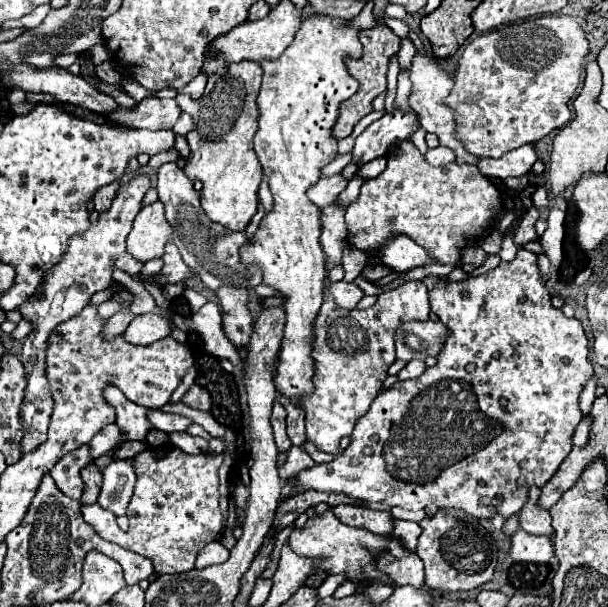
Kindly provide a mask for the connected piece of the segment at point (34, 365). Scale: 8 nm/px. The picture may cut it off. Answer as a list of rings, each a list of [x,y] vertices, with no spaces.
[[[137,173],[129,181],[125,181],[117,189],[113,205],[107,211],[103,211],[97,223],[91,223],[87,231],[83,231],[81,235],[73,235],[69,239],[69,247],[67,253],[61,257],[61,263],[57,263],[57,267],[51,267],[51,271],[43,275],[43,281],[37,287],[35,295],[31,295],[25,303],[21,303],[21,307],[17,307],[21,319],[31,323],[31,333],[25,337],[21,353],[21,361],[27,371],[27,391],[25,391],[25,403],[21,407],[21,421],[25,427],[25,439],[21,441],[23,453],[33,451],[33,447],[39,447],[47,439],[47,427],[53,413],[53,397],[45,375],[45,351],[49,335],[55,331],[59,323],[77,317],[83,311],[83,307],[89,305],[93,293],[109,289],[111,283],[115,281],[113,279],[115,269],[121,269],[131,277],[137,277],[143,269],[143,261],[127,253],[125,239],[133,227],[135,215],[143,207],[143,197],[149,191],[149,187],[151,181],[147,175]]]

